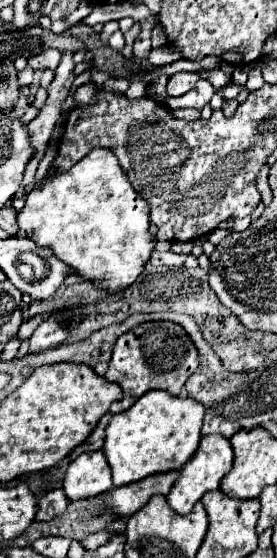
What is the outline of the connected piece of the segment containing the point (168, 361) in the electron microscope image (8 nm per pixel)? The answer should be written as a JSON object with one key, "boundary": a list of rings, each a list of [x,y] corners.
{"boundary":[[[160,321],[160,323],[142,323],[134,327],[116,341],[108,373],[104,375],[108,381],[118,383],[124,391],[124,399],[116,401],[110,407],[110,413],[122,413],[130,409],[144,393],[152,389],[162,389],[168,391],[170,395],[180,395],[182,385],[196,371],[196,367],[198,367],[198,351],[180,325]]]}

